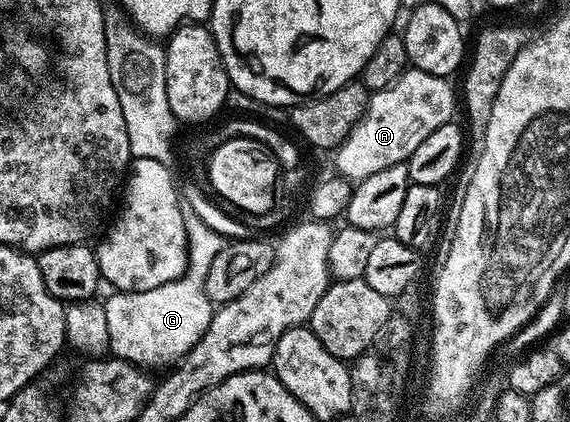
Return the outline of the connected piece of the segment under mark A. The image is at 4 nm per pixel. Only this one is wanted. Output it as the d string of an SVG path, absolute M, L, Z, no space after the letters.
M409 67L396 81L389 83L389 87L374 90L368 96L363 117L334 150L334 172L358 183L373 175L373 171L404 164L427 136L433 135L437 127L449 123L456 116L457 89L451 83L446 77Z

